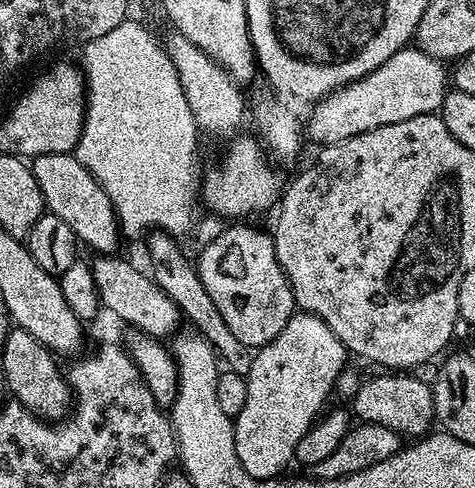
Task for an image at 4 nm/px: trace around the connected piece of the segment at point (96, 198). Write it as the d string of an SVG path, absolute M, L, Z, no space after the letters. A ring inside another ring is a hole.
M42 153L31 160L30 166L38 181L38 187L42 189L47 210L51 214L62 217L62 221L66 221L66 225L70 225L70 229L83 246L85 243L86 246L93 247L93 252L96 253L112 253L117 250L115 247L119 245L120 239L122 240L122 232L114 205L110 201L106 189L102 189L99 181L88 172L86 165L82 165L82 161L77 159L75 154Z

